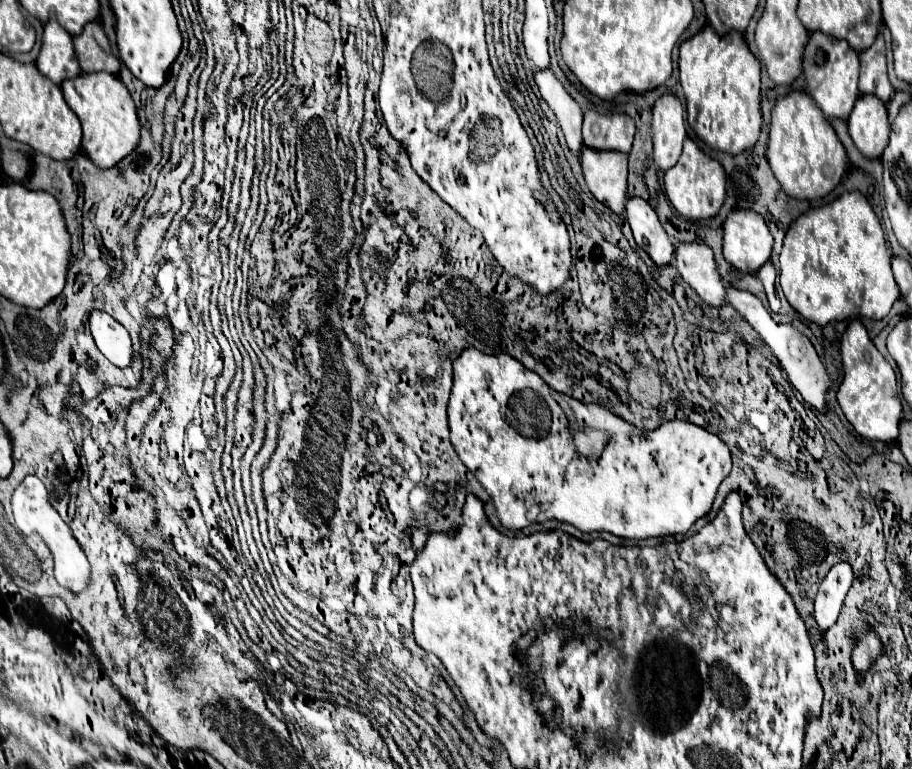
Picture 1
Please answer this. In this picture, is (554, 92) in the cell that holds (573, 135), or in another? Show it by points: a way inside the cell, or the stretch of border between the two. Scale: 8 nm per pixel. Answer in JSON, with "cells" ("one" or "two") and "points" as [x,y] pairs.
{"cells":"one","points":[[567,114]]}

